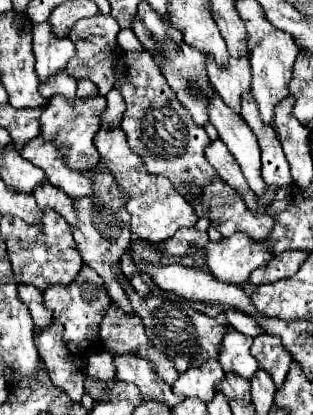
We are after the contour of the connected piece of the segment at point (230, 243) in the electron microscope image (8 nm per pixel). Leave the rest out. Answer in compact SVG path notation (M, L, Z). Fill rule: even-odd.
M234 233L218 243L206 245L206 269L224 283L244 285L250 273L274 257L264 241L254 241L246 233Z

